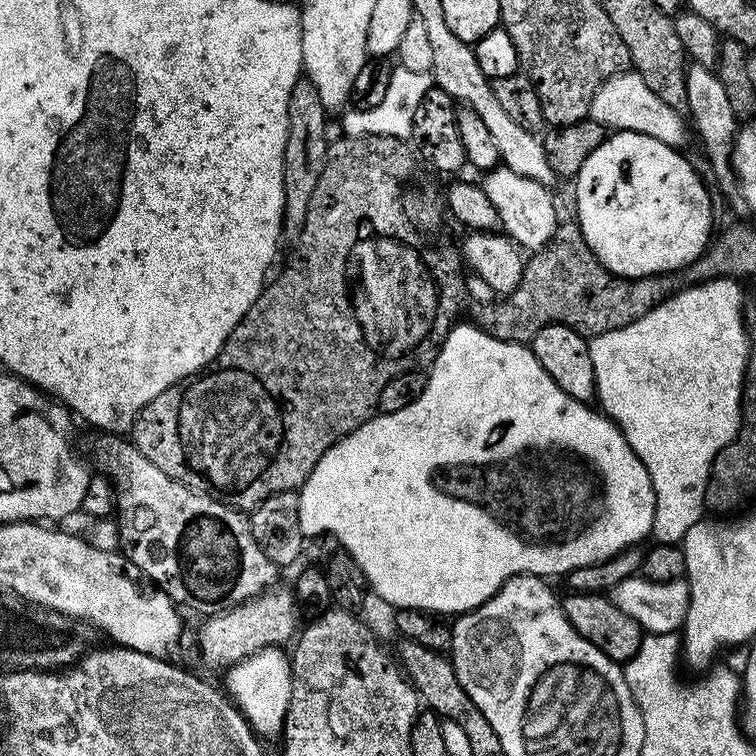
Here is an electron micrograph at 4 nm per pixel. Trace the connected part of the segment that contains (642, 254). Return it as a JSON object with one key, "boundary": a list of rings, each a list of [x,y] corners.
{"boundary":[[[613,131],[602,146],[582,162],[582,170],[574,177],[574,219],[580,225],[586,246],[594,250],[598,262],[615,276],[627,276],[633,280],[643,276],[676,274],[694,263],[708,247],[713,235],[712,200],[684,154],[646,134]]]}

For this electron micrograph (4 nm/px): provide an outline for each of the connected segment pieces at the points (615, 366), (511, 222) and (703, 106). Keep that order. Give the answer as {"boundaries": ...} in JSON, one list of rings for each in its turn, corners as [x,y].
{"boundaries":[[[[721,278],[684,287],[638,322],[588,340],[599,407],[620,427],[630,450],[650,474],[656,499],[652,536],[657,544],[680,544],[690,526],[705,515],[704,495],[714,458],[740,432],[744,371],[748,369],[750,345],[740,300],[741,285],[735,279]]],[[[497,166],[487,173],[488,176],[482,180],[482,187],[486,198],[498,210],[500,228],[517,245],[524,250],[539,250],[551,240],[556,233],[558,217],[556,217],[556,204],[552,201],[552,196],[548,193],[549,189],[536,180],[526,178],[514,170]]],[[[691,63],[686,69],[687,74],[687,111],[692,116],[692,126],[698,130],[704,144],[706,154],[710,160],[712,172],[721,188],[728,196],[736,196],[738,181],[732,169],[732,143],[738,131],[738,117],[730,105],[730,98],[726,95],[725,87],[716,76],[713,69],[701,64]]]]}

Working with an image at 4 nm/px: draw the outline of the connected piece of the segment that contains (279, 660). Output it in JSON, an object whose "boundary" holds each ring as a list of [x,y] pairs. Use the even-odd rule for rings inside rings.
{"boundary":[[[280,646],[263,648],[254,655],[231,665],[226,672],[228,673],[227,695],[240,709],[241,715],[248,721],[252,730],[261,737],[279,737],[284,730],[284,719],[288,713],[292,689],[292,662],[289,653],[284,651],[285,649]]]}

